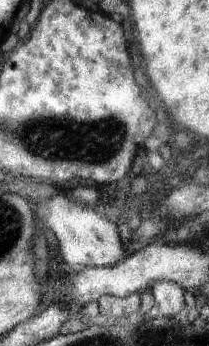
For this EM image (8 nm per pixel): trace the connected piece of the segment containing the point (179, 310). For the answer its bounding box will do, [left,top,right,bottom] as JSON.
[150,281,187,317]

